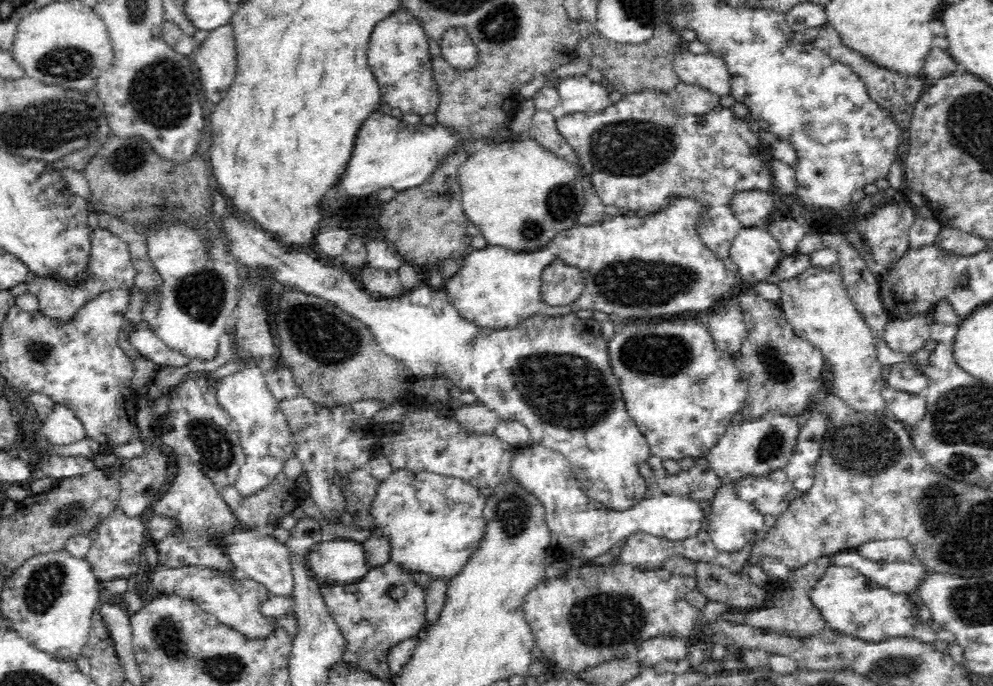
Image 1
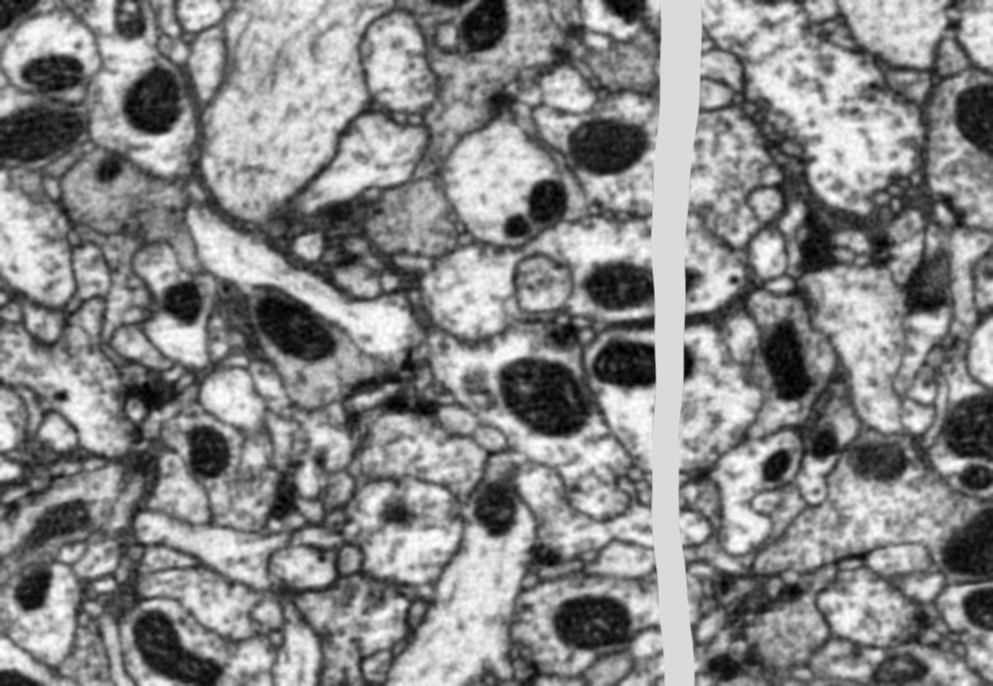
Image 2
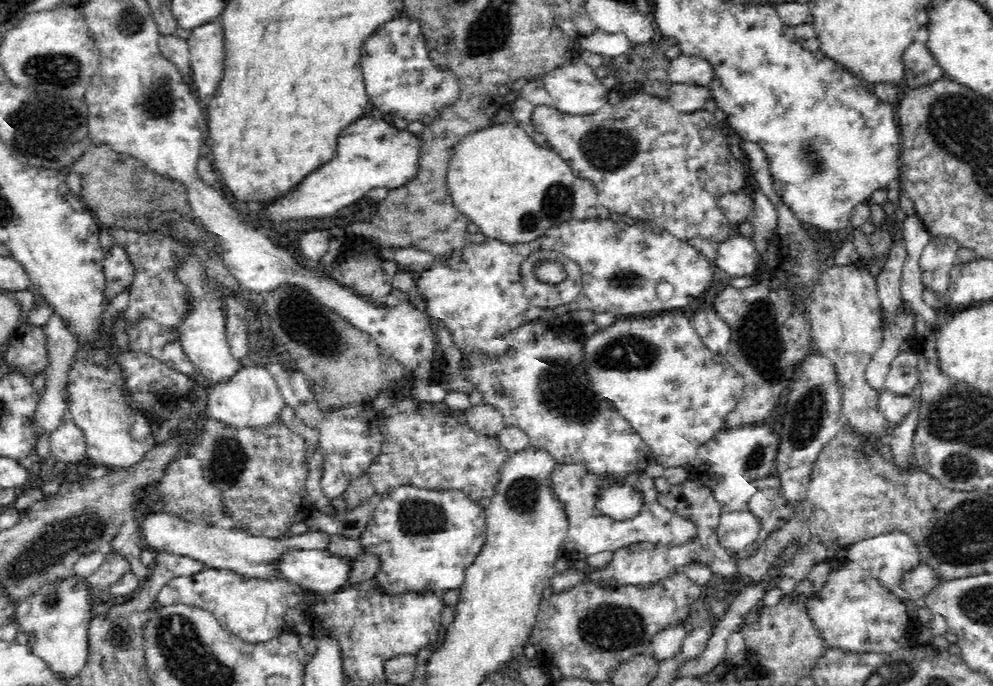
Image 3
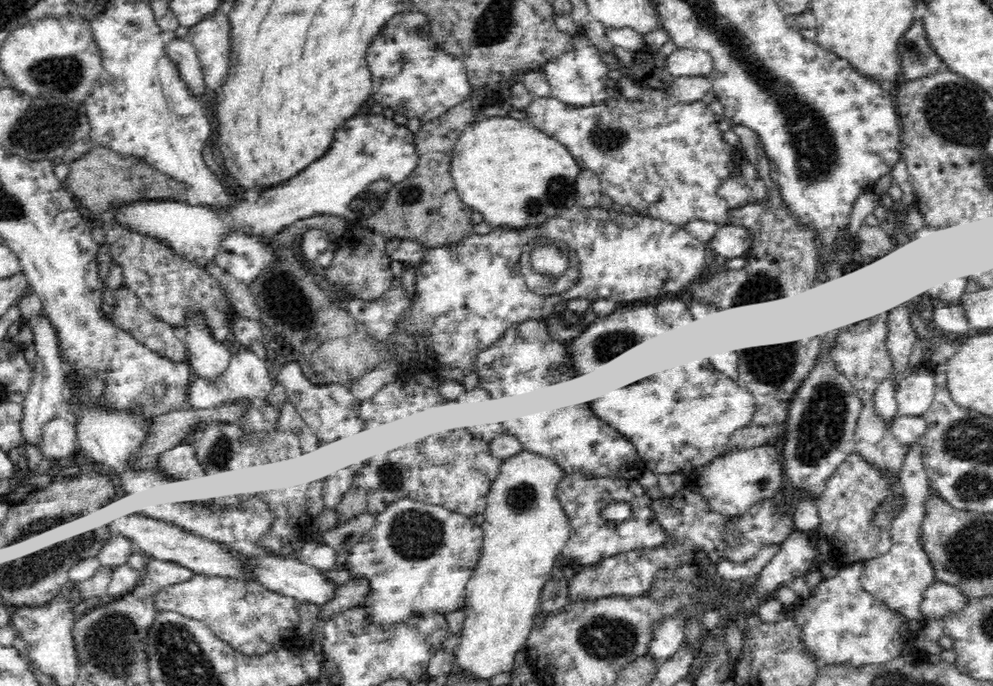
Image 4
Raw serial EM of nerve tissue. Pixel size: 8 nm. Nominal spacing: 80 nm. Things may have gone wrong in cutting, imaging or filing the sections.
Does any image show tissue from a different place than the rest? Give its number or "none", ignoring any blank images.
none

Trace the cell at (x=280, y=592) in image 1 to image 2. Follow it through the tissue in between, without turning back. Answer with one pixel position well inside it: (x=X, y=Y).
(x=245, y=557)

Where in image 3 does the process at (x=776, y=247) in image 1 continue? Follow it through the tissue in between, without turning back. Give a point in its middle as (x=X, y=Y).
(x=738, y=256)

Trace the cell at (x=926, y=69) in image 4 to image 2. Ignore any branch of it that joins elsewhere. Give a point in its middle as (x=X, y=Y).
(x=951, y=58)

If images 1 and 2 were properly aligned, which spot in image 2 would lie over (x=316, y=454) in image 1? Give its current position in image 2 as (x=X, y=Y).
(x=302, y=453)

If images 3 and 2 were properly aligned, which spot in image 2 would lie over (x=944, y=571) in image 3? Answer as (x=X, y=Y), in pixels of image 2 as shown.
(x=960, y=578)

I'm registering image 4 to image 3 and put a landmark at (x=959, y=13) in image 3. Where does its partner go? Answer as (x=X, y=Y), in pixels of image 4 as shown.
(x=961, y=1)

